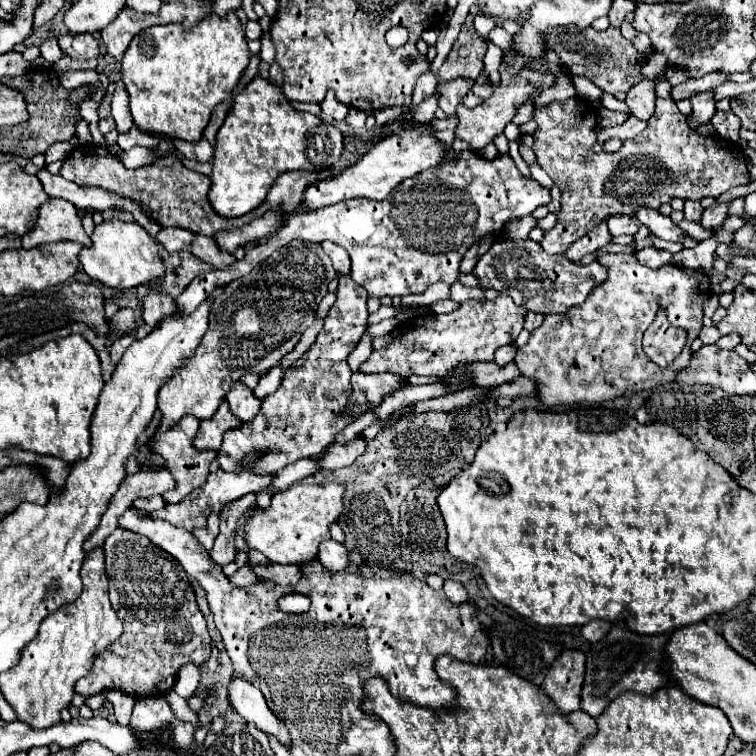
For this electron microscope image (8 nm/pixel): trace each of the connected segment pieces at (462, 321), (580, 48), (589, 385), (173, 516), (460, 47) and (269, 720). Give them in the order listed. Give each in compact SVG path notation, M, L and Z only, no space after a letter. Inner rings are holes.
M499 294L495 300L463 302L459 310L443 314L441 318L417 316L407 324L399 324L387 336L373 340L371 356L361 364L361 372L395 372L401 376L445 376L451 368L463 362L491 362L493 352L505 344L513 344L523 330L523 318L527 310L517 306L507 294Z
M589 26L589 30L559 30L559 34L551 34L549 48L567 64L567 68L577 74L585 76L595 82L603 92L617 94L627 92L631 86L643 80L665 80L665 74L657 74L655 78L647 78L641 72L641 66L647 64L647 58L621 36L619 28L609 26L605 32L599 32Z
M603 254L598 262L607 268L607 278L595 290L589 294L587 302L583 306L571 308L567 314L547 314L541 328L531 332L531 340L519 348L515 364L519 366L523 376L531 376L537 380L537 394L539 400L547 406L561 406L561 404L575 404L575 402L603 402L617 396L633 394L639 390L657 388L663 384L669 384L675 380L677 372L689 366L691 360L691 342L699 336L699 330L703 328L703 302L705 294L711 294L709 276L695 270L685 270L673 264L661 266L657 270L651 270L647 266L641 266L635 256L625 254ZM659 310L665 310L667 320L673 326L689 328L689 338L681 354L675 359L673 366L669 368L657 368L643 352L641 348L641 336L645 328L655 320Z
M215 470L209 474L207 482L203 486L199 486L199 490L193 490L191 494L187 494L187 498L183 498L183 502L179 504L167 504L165 508L157 510L151 514L151 518L159 518L159 520L167 520L171 522L173 526L181 526L185 530L193 530L193 528L201 528L205 526L205 520L209 514L213 512L221 512L221 508L249 492L261 492L261 490L269 490L271 488L271 482L273 482L273 476L275 474L255 474L255 470L239 470L237 472L225 472L225 470Z
M469 14L465 24L459 30L457 40L451 46L451 52L447 54L443 66L437 72L439 78L441 80L451 80L451 78L477 80L483 70L485 50L487 50L487 44L473 30L473 14Z
M235 676L229 686L229 702L245 722L257 726L267 736L275 736L287 750L291 748L291 738L285 724L269 710L263 694L251 682Z

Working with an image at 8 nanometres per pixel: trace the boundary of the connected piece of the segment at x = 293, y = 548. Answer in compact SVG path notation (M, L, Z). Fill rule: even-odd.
M293 484L285 492L275 492L271 498L269 508L255 508L255 512L245 522L245 542L249 548L263 552L271 562L277 564L297 564L297 562L311 562L317 558L317 548L323 540L329 540L329 524L335 522L341 514L341 498L345 486L343 484Z

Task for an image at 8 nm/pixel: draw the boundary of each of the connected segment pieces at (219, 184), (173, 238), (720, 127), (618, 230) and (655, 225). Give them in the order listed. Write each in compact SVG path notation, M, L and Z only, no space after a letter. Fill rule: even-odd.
M257 76L235 96L233 108L227 114L223 126L219 128L215 154L213 154L209 202L213 210L223 218L245 216L247 212L255 210L257 206L265 202L267 192L271 190L279 174L289 172L289 170L323 172L339 160L341 150L343 150L343 134L337 128L321 122L313 114L303 114L303 112L293 110L279 88L271 86L269 80Z
M167 228L167 230L159 230L159 234L155 236L157 242L161 242L161 246L167 252L179 252L191 246L195 234L187 232L187 230L179 230L179 228Z
M717 110L715 116L711 118L711 124L713 124L713 128L719 132L719 136L723 140L729 140L729 142L737 142L739 140L741 122L731 111Z
M611 216L607 218L607 228L611 236L621 236L621 234L631 234L635 236L639 226L635 224L635 220L631 216Z
M639 208L633 218L637 218L641 224L645 224L657 238L679 242L683 248L695 248L699 242L693 240L685 230L681 230L677 224L671 222L671 218L651 210L651 208Z

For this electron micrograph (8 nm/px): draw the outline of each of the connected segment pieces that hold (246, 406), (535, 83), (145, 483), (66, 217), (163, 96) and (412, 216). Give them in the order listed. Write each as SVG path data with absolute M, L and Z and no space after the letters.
M239 382L233 384L233 388L227 394L227 402L231 408L231 414L235 414L241 422L251 422L255 414L261 408L261 402L253 396L253 390L247 386L241 386Z
M531 72L529 78L519 78L515 84L509 86L497 86L495 92L491 94L491 98L487 98L483 104L479 104L477 108L467 108L463 104L457 106L457 128L455 128L455 138L465 140L473 150L481 150L487 144L493 142L493 138L497 134L503 132L503 128L511 122L511 118L515 116L515 108L521 106L523 102L529 100L529 94L535 92L537 88L545 90L555 82L555 76L551 72Z
M141 470L133 476L127 476L123 480L123 486L119 486L115 496L111 498L105 514L101 516L97 530L91 534L91 538L85 540L85 544L83 544L85 552L91 552L91 550L103 546L105 538L117 528L119 516L133 504L135 498L151 498L155 494L163 494L163 492L171 490L173 486L175 486L175 480L165 470L161 470L161 472Z
M51 198L47 204L41 206L39 216L35 220L35 230L23 236L23 248L31 250L35 246L61 240L73 240L83 246L91 246L91 238L81 226L77 208L67 200Z
M229 12L227 18L207 16L195 28L185 32L181 24L151 26L139 32L123 54L123 84L131 98L131 116L139 130L147 134L161 134L163 138L179 138L187 142L199 142L209 122L213 108L231 98L233 90L249 66L249 46L243 34L239 18Z
M465 150L455 162L447 160L435 170L423 170L403 180L381 202L353 198L315 212L291 214L275 236L249 248L243 260L237 260L227 270L201 272L175 300L177 310L181 314L191 314L213 294L215 286L227 286L235 278L247 276L277 248L287 246L295 238L311 242L329 240L343 246L353 262L351 278L361 284L369 296L421 294L435 282L453 284L459 278L459 262L473 244L485 236L501 234L509 220L529 216L537 206L547 206L549 202L549 188L523 176L509 154L485 160Z

